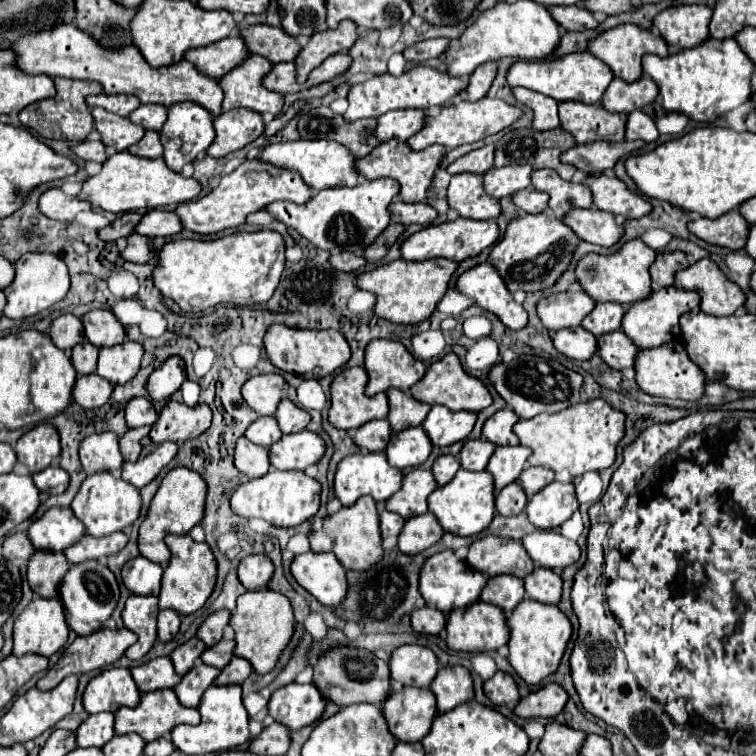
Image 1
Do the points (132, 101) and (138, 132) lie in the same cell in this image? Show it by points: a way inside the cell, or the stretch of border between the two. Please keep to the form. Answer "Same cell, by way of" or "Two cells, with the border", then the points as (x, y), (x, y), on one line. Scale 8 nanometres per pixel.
Two cells, with the border (91, 108), (101, 107), (102, 109), (106, 109), (106, 111), (110, 111), (110, 113), (116, 113), (116, 115), (121, 115), (122, 117), (129, 117)

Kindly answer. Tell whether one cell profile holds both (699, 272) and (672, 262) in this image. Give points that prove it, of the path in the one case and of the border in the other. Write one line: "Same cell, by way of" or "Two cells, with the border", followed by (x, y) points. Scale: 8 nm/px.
Two cells, with the border (674, 286), (675, 276), (677, 276), (677, 274), (679, 274), (680, 271), (687, 269), (691, 264)

